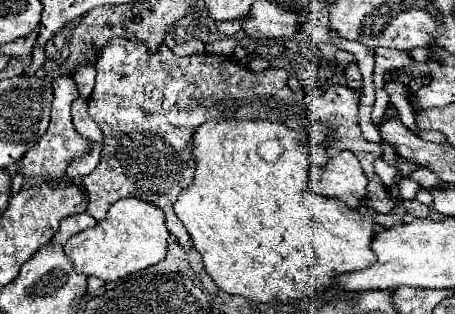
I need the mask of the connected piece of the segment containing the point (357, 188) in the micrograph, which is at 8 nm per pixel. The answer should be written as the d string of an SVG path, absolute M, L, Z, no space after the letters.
M340 152L324 166L310 170L310 190L320 196L338 198L350 208L358 208L366 196L368 178L352 152Z

